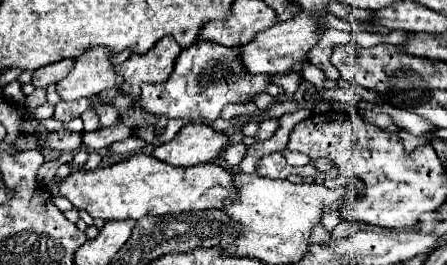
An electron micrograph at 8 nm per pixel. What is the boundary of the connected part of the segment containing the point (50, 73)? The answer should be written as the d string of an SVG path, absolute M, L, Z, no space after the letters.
M63 58L55 64L49 64L49 66L43 66L39 68L37 72L33 72L33 86L37 88L47 88L51 82L59 82L67 76L67 72L73 68L73 62L75 58Z

